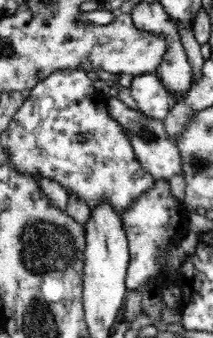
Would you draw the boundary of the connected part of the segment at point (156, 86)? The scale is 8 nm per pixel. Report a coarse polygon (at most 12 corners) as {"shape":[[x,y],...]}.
{"shape":[[157,73],[129,89],[140,112],[166,119],[173,100]]}

